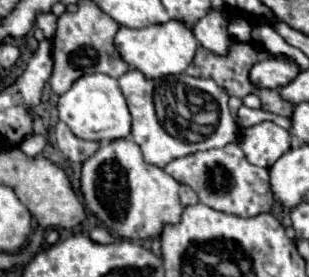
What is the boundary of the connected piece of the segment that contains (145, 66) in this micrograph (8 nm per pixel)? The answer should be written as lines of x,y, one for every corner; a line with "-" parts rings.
170,20
166,24
152,24
146,28
120,28
118,34
114,36
114,46
118,48
118,54
126,64
138,72
142,72
146,78
162,78
170,74
180,74
186,70
186,66
192,62
198,42
188,26
182,22

